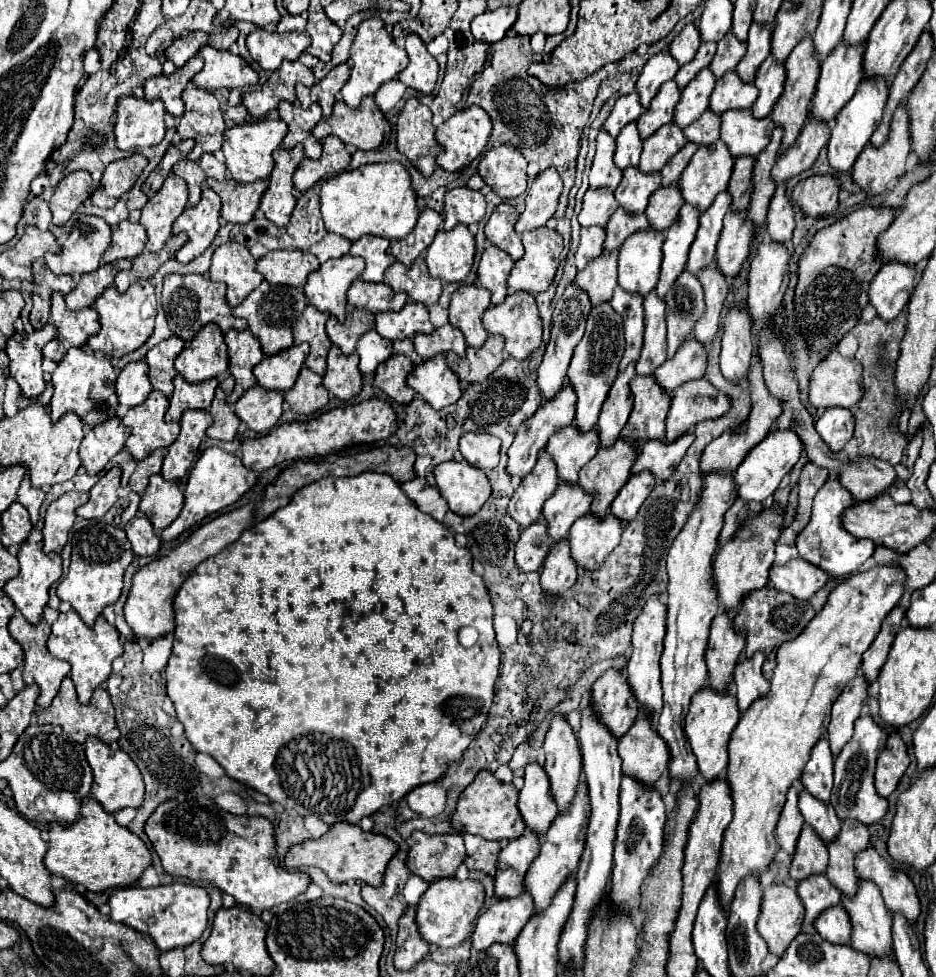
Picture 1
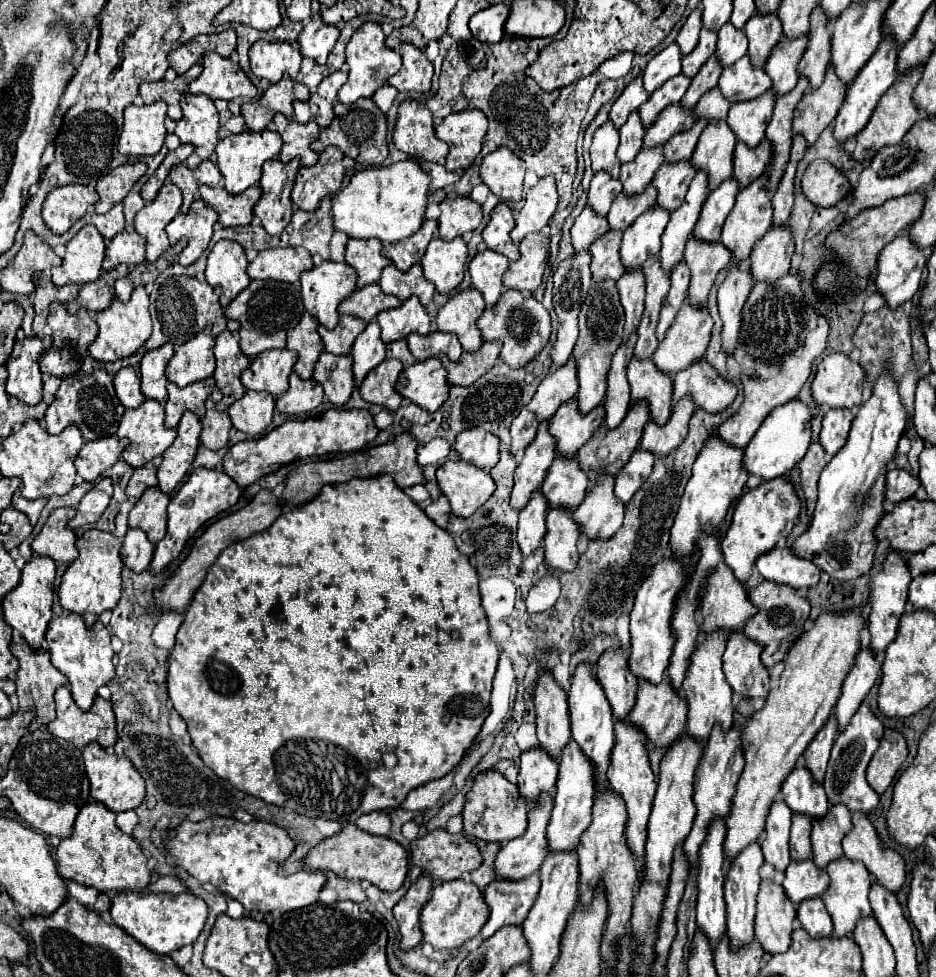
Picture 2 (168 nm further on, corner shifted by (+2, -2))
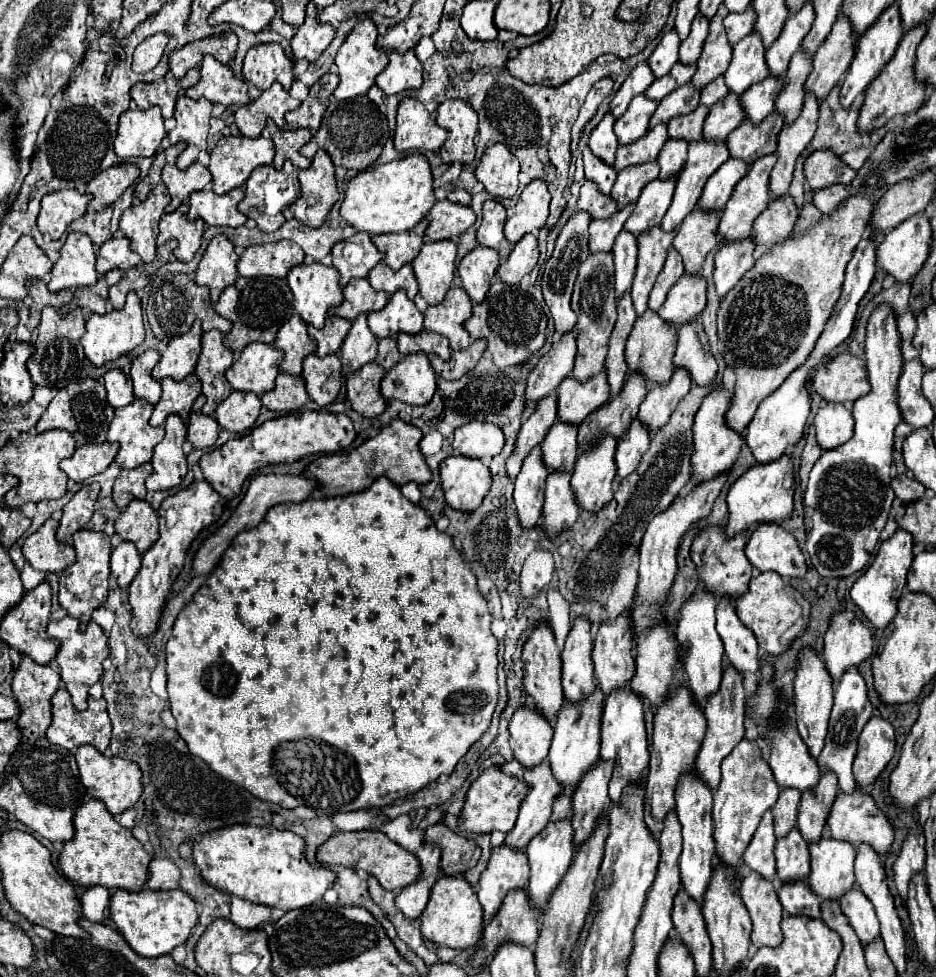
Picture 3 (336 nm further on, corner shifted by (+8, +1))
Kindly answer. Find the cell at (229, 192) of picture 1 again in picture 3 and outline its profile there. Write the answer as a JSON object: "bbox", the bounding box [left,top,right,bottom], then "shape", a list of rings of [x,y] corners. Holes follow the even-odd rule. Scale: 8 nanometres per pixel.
{"bbox":[189,188,247,226],"shape":[[[233,188],[229,194],[215,194],[213,190],[197,190],[189,196],[189,218],[203,218],[209,226],[243,226],[247,216],[239,212],[239,202],[245,192]]]}

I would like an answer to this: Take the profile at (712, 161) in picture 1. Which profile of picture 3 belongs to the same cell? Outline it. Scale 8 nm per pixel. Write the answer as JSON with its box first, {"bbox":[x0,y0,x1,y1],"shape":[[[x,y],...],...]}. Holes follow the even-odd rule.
{"bbox":[703,92,745,142],"shape":[[[733,92],[727,94],[725,100],[717,102],[717,106],[709,110],[709,116],[703,126],[703,140],[725,142],[729,132],[733,132],[743,122],[743,118],[745,114],[739,106],[739,96]]]}

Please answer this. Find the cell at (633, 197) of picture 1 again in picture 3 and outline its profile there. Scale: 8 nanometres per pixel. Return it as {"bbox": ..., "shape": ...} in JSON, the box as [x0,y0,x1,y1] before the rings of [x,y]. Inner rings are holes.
{"bbox":[613,126,669,172],"shape":[[[655,126],[637,142],[627,144],[627,146],[619,146],[617,148],[617,160],[613,166],[615,172],[621,172],[629,166],[637,166],[637,164],[657,160],[657,154],[663,148],[663,144],[667,142],[667,138],[669,138],[667,126]]]}

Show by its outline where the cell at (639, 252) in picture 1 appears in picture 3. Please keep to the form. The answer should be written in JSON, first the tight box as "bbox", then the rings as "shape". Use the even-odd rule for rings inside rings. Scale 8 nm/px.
{"bbox":[623,178,675,236],"shape":[[[671,178],[669,182],[657,180],[645,186],[641,198],[635,202],[633,214],[629,216],[623,228],[635,236],[641,236],[645,230],[659,226],[665,212],[671,206],[673,190],[675,190],[675,178]]]}

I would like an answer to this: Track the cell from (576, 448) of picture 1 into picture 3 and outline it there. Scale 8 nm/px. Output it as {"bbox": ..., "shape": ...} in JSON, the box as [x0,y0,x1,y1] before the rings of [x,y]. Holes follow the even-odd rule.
{"bbox":[557,372,609,426],"shape":[[[601,372],[597,378],[591,378],[585,384],[573,382],[573,378],[565,378],[561,386],[557,388],[557,418],[563,424],[573,424],[579,426],[591,412],[601,408],[609,398],[609,384],[605,382],[605,372]]]}

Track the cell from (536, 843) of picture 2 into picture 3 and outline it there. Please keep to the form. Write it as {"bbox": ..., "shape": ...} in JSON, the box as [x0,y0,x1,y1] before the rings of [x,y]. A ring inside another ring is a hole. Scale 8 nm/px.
{"bbox":[505,762,557,852],"shape":[[[549,762],[537,766],[537,770],[525,770],[525,782],[529,782],[529,794],[521,802],[517,824],[505,836],[505,846],[525,852],[527,844],[537,836],[549,822],[553,798],[557,796],[557,780],[549,770]]]}

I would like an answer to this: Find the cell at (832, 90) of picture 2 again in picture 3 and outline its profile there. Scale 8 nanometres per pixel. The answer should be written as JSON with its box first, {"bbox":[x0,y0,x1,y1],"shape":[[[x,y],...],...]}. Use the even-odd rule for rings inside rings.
{"bbox":[805,14,857,102],"shape":[[[839,14],[829,38],[813,56],[813,70],[805,82],[805,90],[811,92],[819,102],[825,100],[831,88],[837,86],[845,76],[855,54],[855,44],[857,36],[851,32],[849,20]]]}

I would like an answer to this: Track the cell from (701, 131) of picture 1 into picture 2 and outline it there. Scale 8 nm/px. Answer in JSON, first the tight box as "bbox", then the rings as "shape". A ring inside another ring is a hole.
{"bbox":[695,87,731,121],"shape":[[[715,87],[715,89],[707,91],[705,97],[695,105],[695,113],[697,113],[697,117],[705,117],[709,121],[725,119],[729,107],[731,107],[731,103],[719,93],[719,87]]]}

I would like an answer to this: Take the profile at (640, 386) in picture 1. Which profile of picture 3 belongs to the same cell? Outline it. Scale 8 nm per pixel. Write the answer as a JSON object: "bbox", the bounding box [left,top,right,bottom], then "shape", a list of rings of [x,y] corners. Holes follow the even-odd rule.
{"bbox":[625,310,677,386],"shape":[[[647,310],[647,314],[643,314],[641,318],[637,318],[625,346],[625,362],[629,366],[629,372],[641,374],[647,382],[653,382],[653,384],[661,384],[661,386],[669,384],[675,372],[675,366],[671,362],[675,354],[675,344],[677,344],[675,332],[677,332],[675,326],[669,326],[663,318],[659,318],[659,314],[651,310]]]}

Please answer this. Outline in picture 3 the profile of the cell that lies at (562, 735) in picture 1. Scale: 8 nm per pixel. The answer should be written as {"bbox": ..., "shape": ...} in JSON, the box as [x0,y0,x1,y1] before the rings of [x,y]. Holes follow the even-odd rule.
{"bbox":[523,622,565,724],"shape":[[[543,622],[539,624],[539,628],[529,636],[529,640],[525,642],[523,646],[523,672],[525,672],[525,678],[523,678],[523,684],[525,684],[525,692],[533,698],[535,702],[535,710],[539,710],[539,714],[555,724],[557,720],[557,714],[565,702],[563,698],[563,688],[561,688],[561,654],[557,650],[557,644],[555,644],[555,636],[551,632],[551,628]]]}

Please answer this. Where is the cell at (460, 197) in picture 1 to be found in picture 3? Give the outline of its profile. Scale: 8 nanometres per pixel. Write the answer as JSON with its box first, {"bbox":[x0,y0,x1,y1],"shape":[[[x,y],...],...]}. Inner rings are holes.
{"bbox":[427,200,475,240],"shape":[[[439,200],[429,210],[431,224],[427,228],[429,240],[447,240],[461,236],[467,228],[475,224],[475,212],[471,206],[455,204],[449,200]]]}

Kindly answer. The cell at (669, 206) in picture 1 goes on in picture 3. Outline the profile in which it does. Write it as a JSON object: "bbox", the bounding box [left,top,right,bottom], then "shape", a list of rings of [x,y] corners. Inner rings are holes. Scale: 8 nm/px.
{"bbox":[657,140,687,180],"shape":[[[667,140],[663,150],[657,156],[657,164],[661,168],[659,178],[661,180],[675,178],[681,172],[681,168],[685,166],[685,158],[687,158],[687,142]]]}

